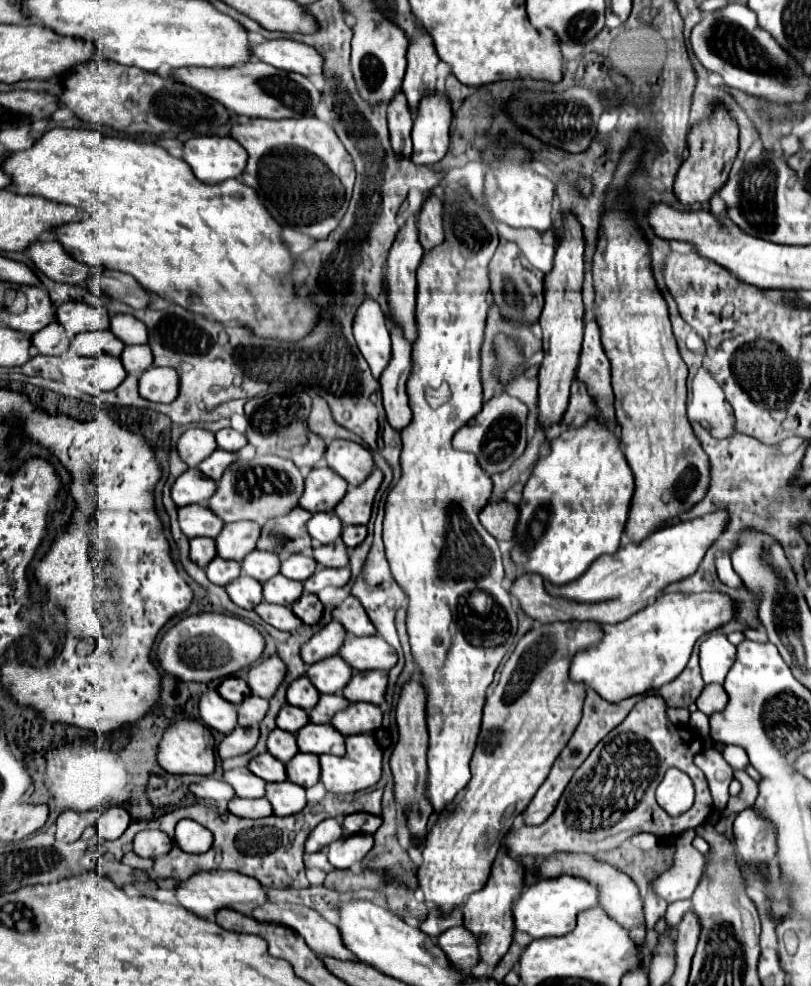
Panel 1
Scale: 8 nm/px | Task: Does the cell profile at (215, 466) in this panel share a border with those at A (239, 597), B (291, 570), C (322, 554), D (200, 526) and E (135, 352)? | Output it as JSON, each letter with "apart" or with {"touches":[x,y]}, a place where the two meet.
{"A":"apart","B":"apart","C":"apart","D":"apart","E":"apart"}

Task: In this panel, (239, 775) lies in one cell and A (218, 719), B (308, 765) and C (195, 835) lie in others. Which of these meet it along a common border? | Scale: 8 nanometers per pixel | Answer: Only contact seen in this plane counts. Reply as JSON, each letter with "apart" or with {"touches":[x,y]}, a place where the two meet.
{"A":"apart","B":"apart","C":"apart"}

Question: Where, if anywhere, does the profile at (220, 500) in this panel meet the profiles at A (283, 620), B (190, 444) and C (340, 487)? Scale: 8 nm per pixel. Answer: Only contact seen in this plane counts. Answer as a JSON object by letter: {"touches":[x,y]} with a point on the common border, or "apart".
{"A":"apart","B":"apart","C":{"touches":[304,485]}}

